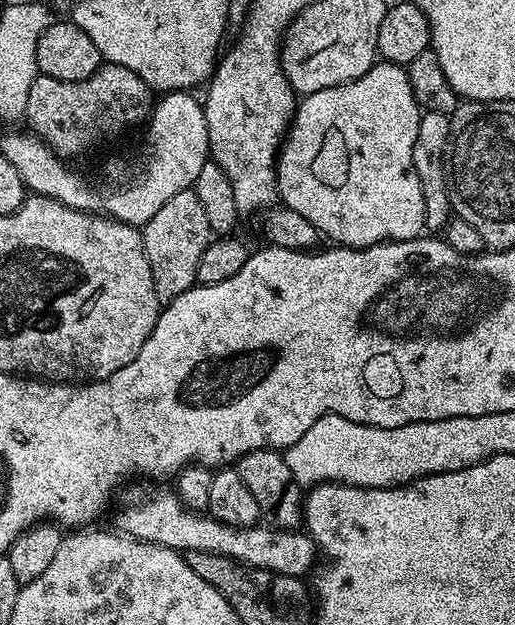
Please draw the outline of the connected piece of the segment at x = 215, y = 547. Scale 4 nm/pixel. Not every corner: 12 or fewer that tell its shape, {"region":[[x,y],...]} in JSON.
{"region":[[133,486],[112,525],[140,542],[304,579],[308,533],[228,526]]}

